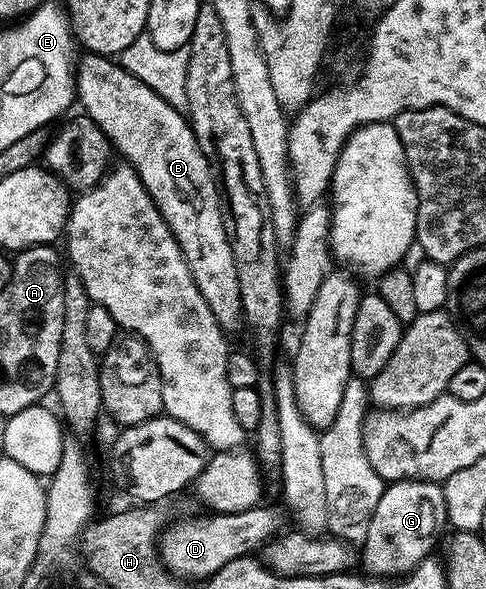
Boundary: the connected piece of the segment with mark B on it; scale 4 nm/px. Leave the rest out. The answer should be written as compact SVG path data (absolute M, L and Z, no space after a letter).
M85 52L79 58L76 66L76 96L78 105L84 108L81 110L108 137L111 148L115 152L117 149L124 156L121 158L136 170L150 199L154 199L216 324L225 331L238 328L242 325L244 308L238 285L238 267L234 263L234 251L230 251L230 239L226 235L224 216L220 210L220 192L216 189L216 178L208 163L208 156L202 151L187 116L181 110L170 107L170 103L166 103L158 91L146 87L146 83L142 83L142 79L138 79L130 70L102 53Z

